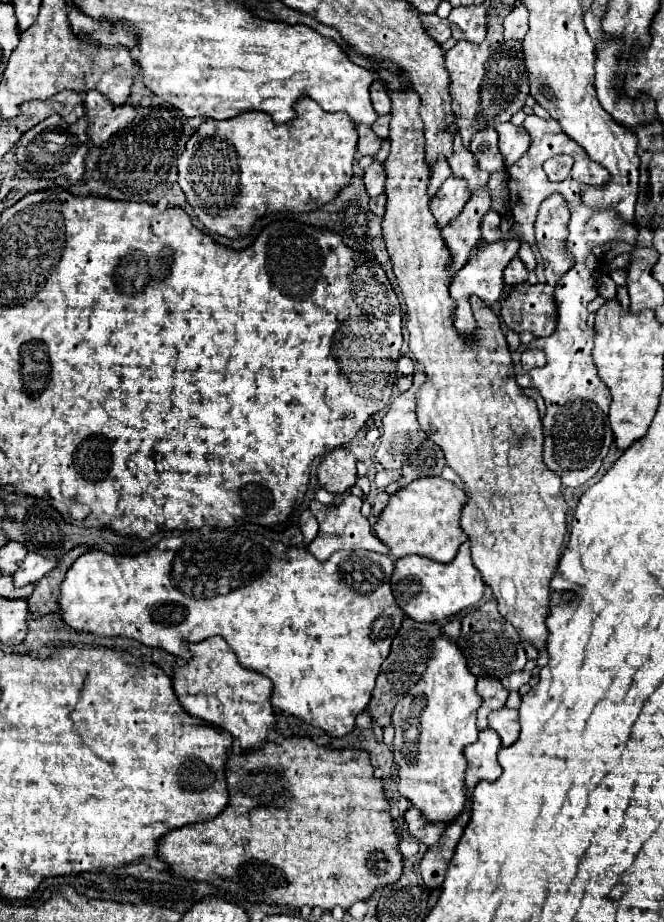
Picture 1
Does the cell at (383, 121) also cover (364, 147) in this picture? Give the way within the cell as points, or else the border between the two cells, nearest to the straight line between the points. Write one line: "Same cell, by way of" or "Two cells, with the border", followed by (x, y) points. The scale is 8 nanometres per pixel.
Two cells, with the border (371, 125), (373, 132), (375, 132), (375, 134), (382, 139)

